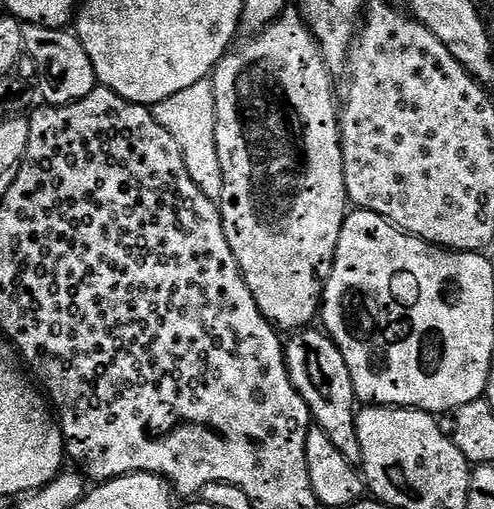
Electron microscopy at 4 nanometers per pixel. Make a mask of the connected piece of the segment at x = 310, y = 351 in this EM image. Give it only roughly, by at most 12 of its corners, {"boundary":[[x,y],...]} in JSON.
{"boundary":[[320,329],[284,343],[312,421],[357,464],[351,372]]}

